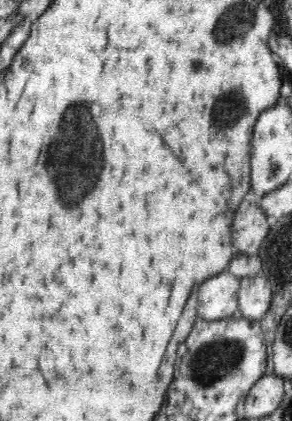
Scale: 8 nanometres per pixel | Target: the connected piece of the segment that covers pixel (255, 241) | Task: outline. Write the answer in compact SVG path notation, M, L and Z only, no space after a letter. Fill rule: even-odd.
M251 188L236 209L231 231L235 253L257 256L258 248L271 230L260 205L261 197Z

